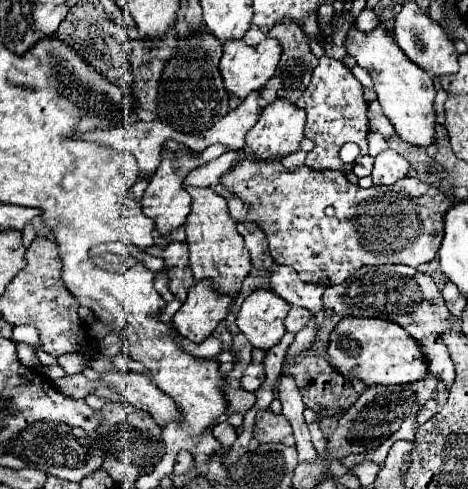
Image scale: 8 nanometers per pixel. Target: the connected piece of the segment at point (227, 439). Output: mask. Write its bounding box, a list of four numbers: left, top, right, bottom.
[213,422,237,452]

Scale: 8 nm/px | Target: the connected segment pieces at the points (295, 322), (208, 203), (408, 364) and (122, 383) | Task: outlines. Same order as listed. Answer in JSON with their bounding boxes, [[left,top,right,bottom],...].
[[285,306,311,332],[183,186,251,298],[329,316,427,386],[101,372,179,426]]

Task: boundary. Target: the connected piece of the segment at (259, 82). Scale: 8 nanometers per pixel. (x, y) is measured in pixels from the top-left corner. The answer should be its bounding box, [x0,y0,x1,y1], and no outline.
[219,40,281,100]

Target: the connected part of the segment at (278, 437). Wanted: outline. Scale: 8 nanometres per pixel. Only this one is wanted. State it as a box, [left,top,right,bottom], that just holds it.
[253,410,293,442]

